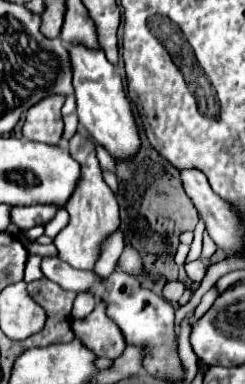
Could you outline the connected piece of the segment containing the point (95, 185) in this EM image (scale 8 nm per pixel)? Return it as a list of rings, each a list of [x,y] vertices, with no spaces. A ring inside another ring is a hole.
[[[76,131],[70,141],[70,155],[80,163],[80,179],[76,183],[74,193],[70,195],[70,199],[66,201],[64,209],[70,215],[70,223],[54,237],[54,245],[58,249],[58,255],[64,263],[72,265],[72,267],[86,267],[86,269],[94,269],[94,263],[98,259],[98,247],[100,243],[106,239],[106,235],[110,235],[114,229],[118,229],[120,225],[120,217],[118,217],[118,203],[114,193],[110,191],[110,187],[104,183],[102,179],[102,169],[100,163],[96,159],[96,145],[90,137],[86,137],[84,133]]]

